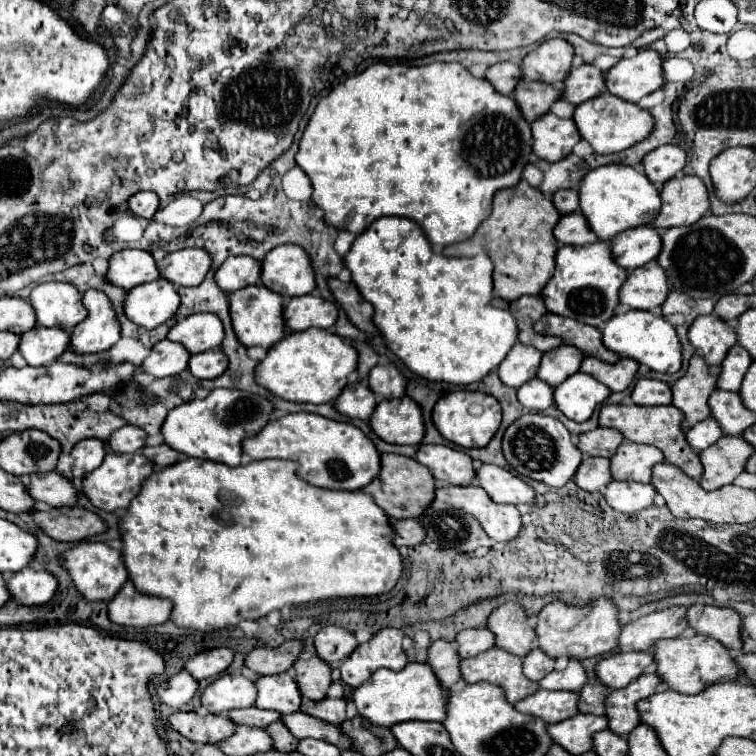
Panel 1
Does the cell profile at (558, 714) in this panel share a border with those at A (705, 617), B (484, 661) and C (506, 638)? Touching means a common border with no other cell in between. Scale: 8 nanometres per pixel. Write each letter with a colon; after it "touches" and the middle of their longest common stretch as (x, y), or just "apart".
A: apart
B: touches (526, 696)
C: apart

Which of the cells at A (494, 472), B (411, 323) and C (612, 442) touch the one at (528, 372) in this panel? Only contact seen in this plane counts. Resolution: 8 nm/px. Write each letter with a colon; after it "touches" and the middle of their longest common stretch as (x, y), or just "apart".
A: apart
B: touches (505, 356)
C: apart

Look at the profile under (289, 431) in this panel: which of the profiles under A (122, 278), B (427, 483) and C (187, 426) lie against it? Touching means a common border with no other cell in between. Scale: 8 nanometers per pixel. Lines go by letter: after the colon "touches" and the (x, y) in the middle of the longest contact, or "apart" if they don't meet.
A: apart
B: touches (375, 476)
C: touches (253, 435)

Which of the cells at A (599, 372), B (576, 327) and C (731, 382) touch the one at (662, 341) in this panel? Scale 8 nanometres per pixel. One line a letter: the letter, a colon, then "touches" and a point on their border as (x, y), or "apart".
A: touches (631, 358)
B: touches (606, 346)
C: apart

